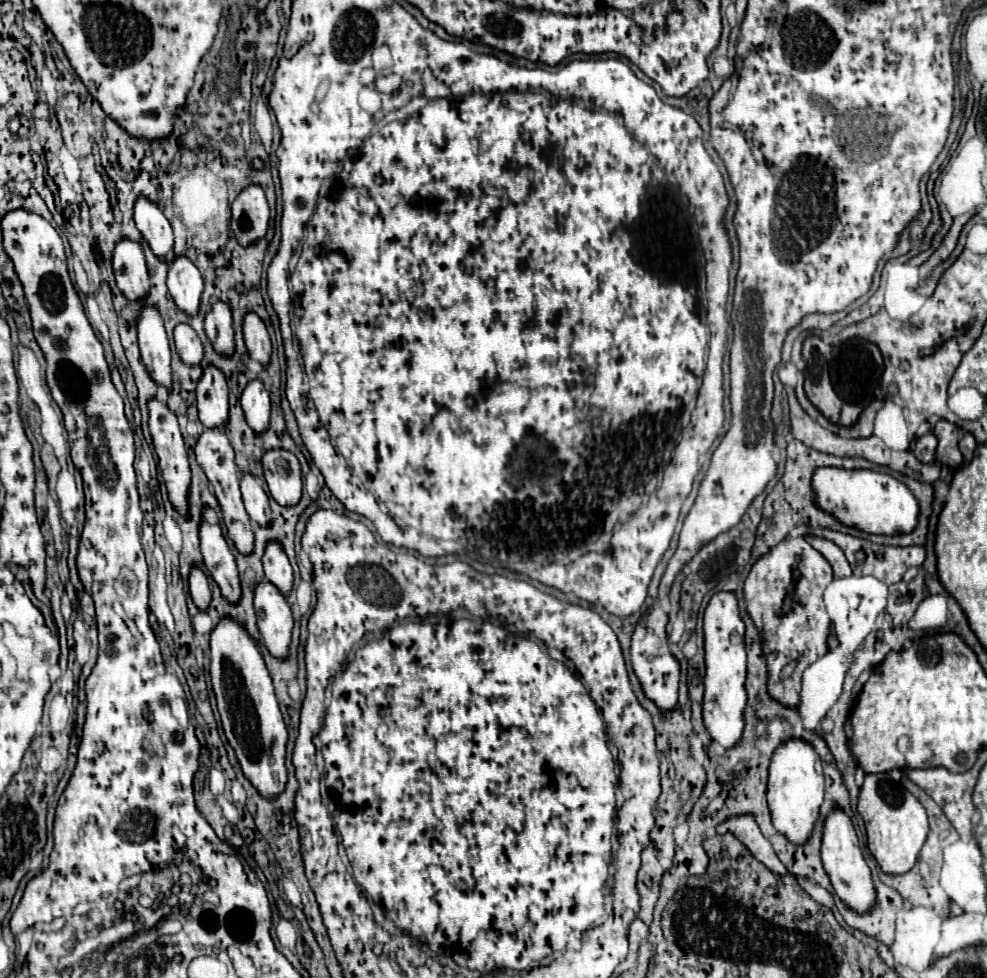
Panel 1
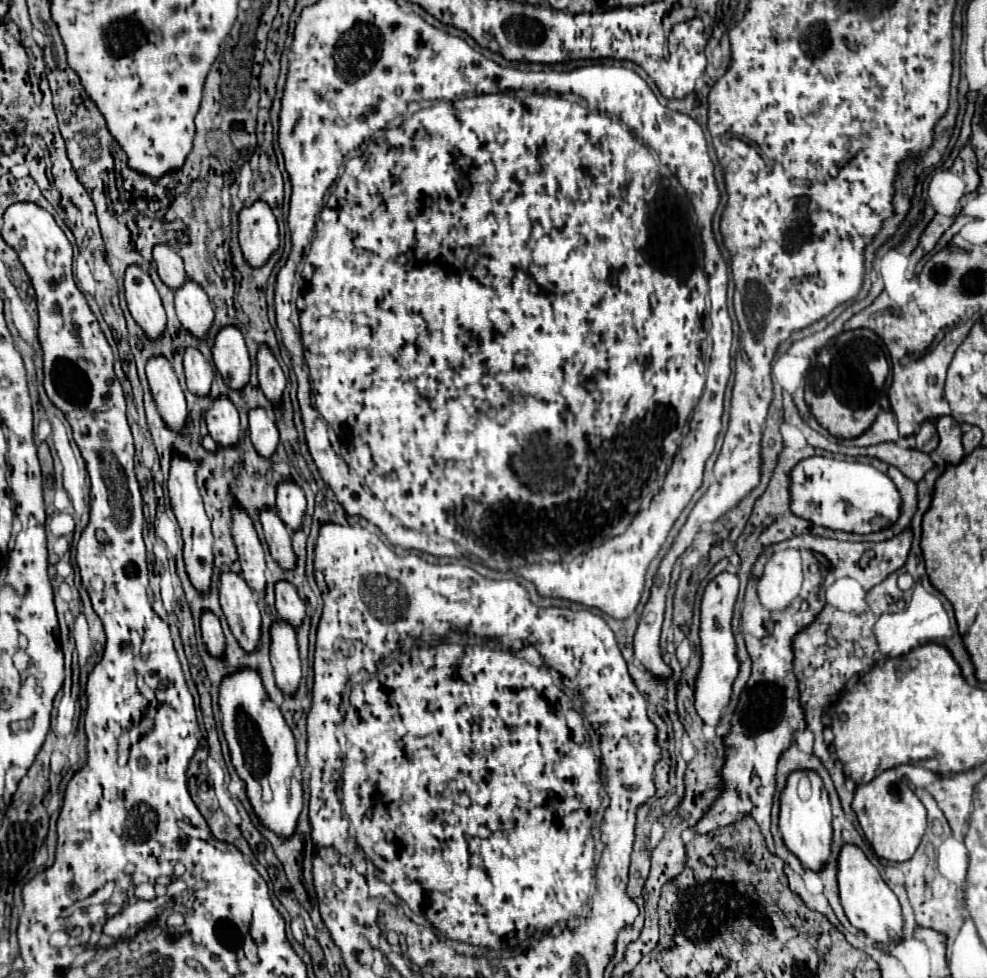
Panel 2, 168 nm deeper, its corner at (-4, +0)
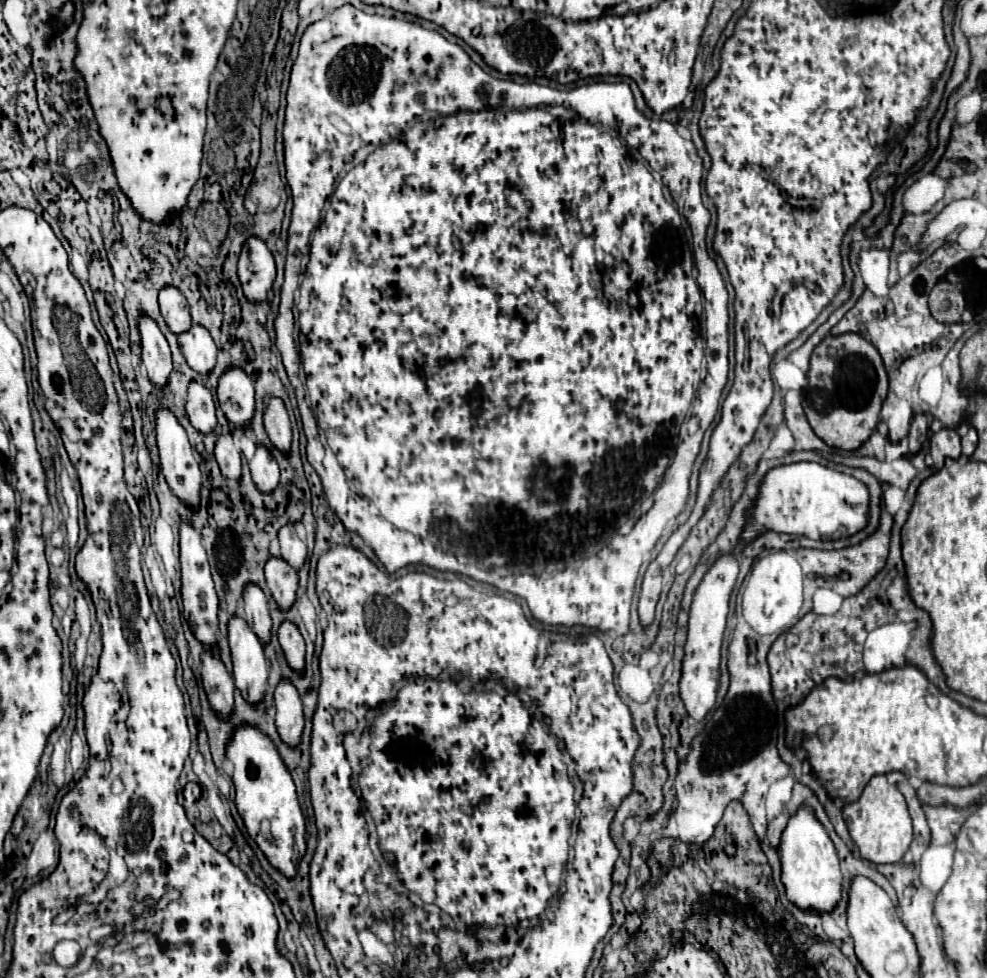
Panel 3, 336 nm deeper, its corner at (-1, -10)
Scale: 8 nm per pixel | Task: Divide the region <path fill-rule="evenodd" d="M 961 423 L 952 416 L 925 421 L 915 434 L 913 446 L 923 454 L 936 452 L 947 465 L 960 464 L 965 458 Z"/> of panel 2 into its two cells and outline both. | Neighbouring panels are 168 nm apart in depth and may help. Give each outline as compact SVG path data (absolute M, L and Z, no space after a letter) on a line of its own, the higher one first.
M948 415L934 421L939 437L939 444L935 452L946 461L947 465L960 464L965 458L961 423Z
M934 420L925 421L913 438L913 446L923 454L934 452L939 444L939 437Z

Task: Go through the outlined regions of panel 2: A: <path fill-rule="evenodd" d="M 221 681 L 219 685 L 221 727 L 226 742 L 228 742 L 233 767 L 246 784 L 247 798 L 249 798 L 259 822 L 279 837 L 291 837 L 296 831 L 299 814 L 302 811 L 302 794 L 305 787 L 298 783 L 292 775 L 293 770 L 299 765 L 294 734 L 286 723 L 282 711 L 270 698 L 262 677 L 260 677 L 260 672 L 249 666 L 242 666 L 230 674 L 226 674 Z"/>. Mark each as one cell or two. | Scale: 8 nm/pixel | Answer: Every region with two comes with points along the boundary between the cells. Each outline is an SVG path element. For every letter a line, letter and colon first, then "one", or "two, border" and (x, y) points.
A: one

